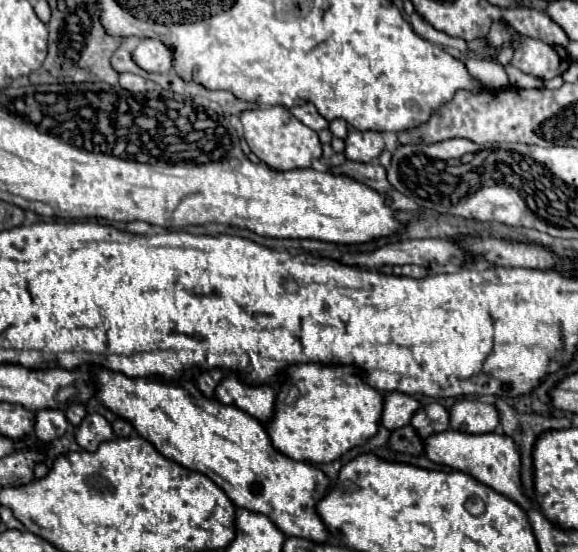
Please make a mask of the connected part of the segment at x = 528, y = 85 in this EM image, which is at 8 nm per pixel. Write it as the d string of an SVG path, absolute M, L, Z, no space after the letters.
M511 64L504 66L504 69L509 76L510 84L513 86L523 89L541 88L544 86L543 80L527 75Z

